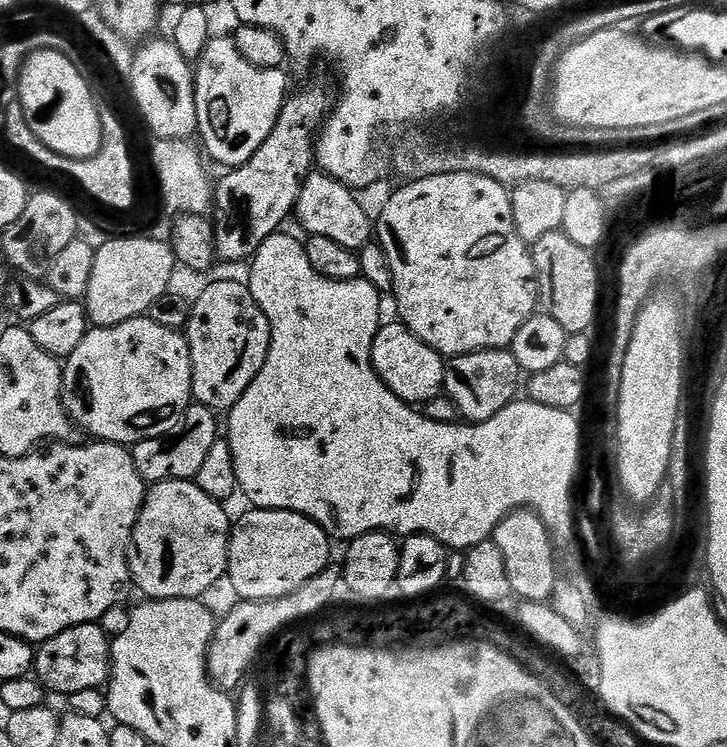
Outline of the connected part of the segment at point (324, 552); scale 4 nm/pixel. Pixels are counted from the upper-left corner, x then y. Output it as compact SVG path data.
M258 508L248 510L248 513L232 525L232 531L228 537L228 570L227 583L232 583L232 588L237 592L240 600L273 600L282 598L298 586L310 582L318 573L329 567L332 556L332 544L329 534L318 526L310 518L306 518L297 512L274 510L273 508Z

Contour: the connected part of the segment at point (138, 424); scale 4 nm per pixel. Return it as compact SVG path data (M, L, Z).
M147 315L139 316L136 320L127 320L118 326L106 326L105 328L89 327L86 338L78 345L78 350L70 354L67 360L63 361L62 371L64 373L64 393L60 395L64 403L64 409L68 411L68 417L72 419L73 425L84 432L89 432L89 437L96 440L105 440L111 444L123 444L131 446L142 442L146 438L158 438L166 435L182 418L182 414L193 403L192 399L192 363L190 362L190 346L188 337L184 332L166 330L166 326L158 326L158 322L148 319Z

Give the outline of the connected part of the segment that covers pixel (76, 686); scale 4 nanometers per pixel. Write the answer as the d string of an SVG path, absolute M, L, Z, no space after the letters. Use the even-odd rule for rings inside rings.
M94 623L67 628L36 648L34 676L49 693L60 691L71 694L87 688L100 688L102 682L109 679L110 636L100 627L99 623Z

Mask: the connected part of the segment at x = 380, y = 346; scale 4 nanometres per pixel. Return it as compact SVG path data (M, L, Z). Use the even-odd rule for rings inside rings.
M403 322L395 323L381 323L380 329L377 330L372 347L372 365L385 386L398 398L402 398L407 404L413 406L423 406L430 398L439 396L444 392L445 357L435 352L430 346L426 346L426 342L422 342L413 332L408 331L408 327Z

